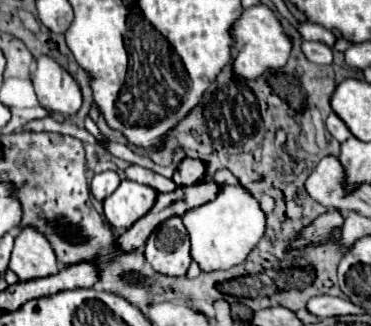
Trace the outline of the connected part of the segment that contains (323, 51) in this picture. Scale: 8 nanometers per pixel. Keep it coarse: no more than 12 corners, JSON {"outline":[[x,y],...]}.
{"outline":[[303,41],[301,49],[314,63],[330,65],[333,51],[321,43]]}

